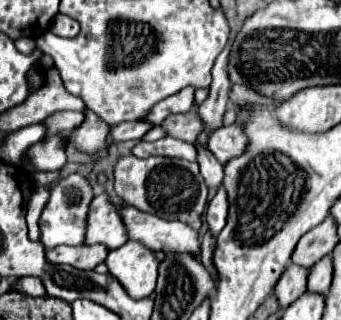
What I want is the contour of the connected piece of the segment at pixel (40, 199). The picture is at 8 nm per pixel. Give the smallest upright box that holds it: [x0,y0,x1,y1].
[26,188,48,242]

